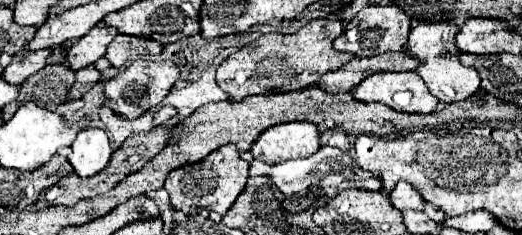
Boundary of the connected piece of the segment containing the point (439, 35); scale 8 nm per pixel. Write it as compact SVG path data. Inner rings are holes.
M421 21L411 29L411 35L409 35L409 41L405 47L409 57L415 57L421 61L421 65L415 69L415 73L427 83L431 95L443 103L465 101L479 89L479 83L481 83L481 77L475 69L463 67L459 63L457 49L455 49L455 35L457 35L457 27L449 21L439 21L439 23Z

